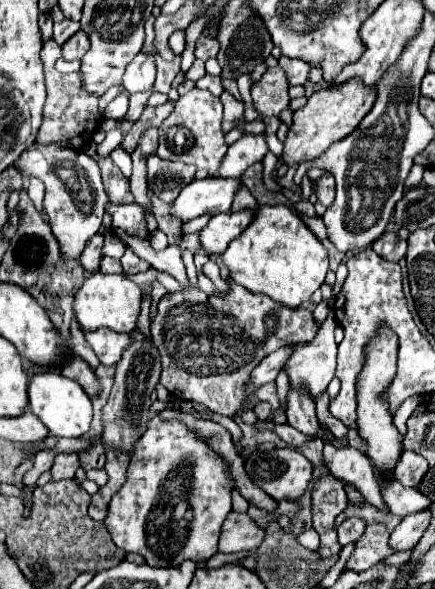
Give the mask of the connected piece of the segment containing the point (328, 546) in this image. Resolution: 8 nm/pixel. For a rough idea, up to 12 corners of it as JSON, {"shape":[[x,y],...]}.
{"shape":[[326,474],[312,486],[320,556],[334,556],[334,520],[348,506],[344,482]]}

